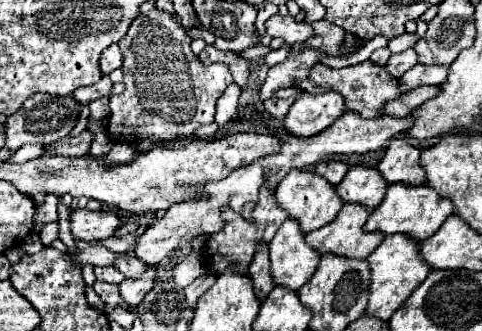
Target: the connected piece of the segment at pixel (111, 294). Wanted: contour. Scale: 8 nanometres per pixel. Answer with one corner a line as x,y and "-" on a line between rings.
95,282
93,288
97,290
97,294
101,296
101,300
107,304
107,308
113,308
113,306
123,306
125,308
125,302
121,300
119,292
117,292
117,286
115,284
105,284
105,282

